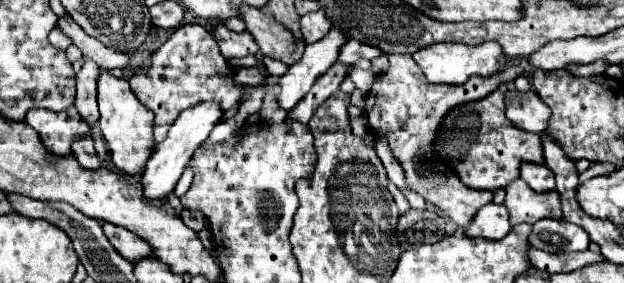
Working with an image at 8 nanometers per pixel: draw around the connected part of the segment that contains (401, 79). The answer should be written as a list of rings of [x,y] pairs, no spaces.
[[[388,55],[390,67],[380,73],[366,97],[364,113],[368,117],[368,127],[382,139],[388,141],[396,161],[402,165],[406,175],[406,189],[420,193],[428,203],[436,205],[446,217],[450,217],[456,225],[464,227],[476,215],[480,207],[492,201],[492,191],[474,191],[466,187],[458,175],[444,163],[438,161],[436,153],[426,151],[426,143],[434,143],[438,131],[442,127],[444,117],[458,105],[478,101],[490,95],[500,83],[514,81],[524,71],[530,71],[526,59],[518,65],[508,65],[498,75],[490,77],[470,77],[464,85],[434,85],[426,81],[412,55]]]

